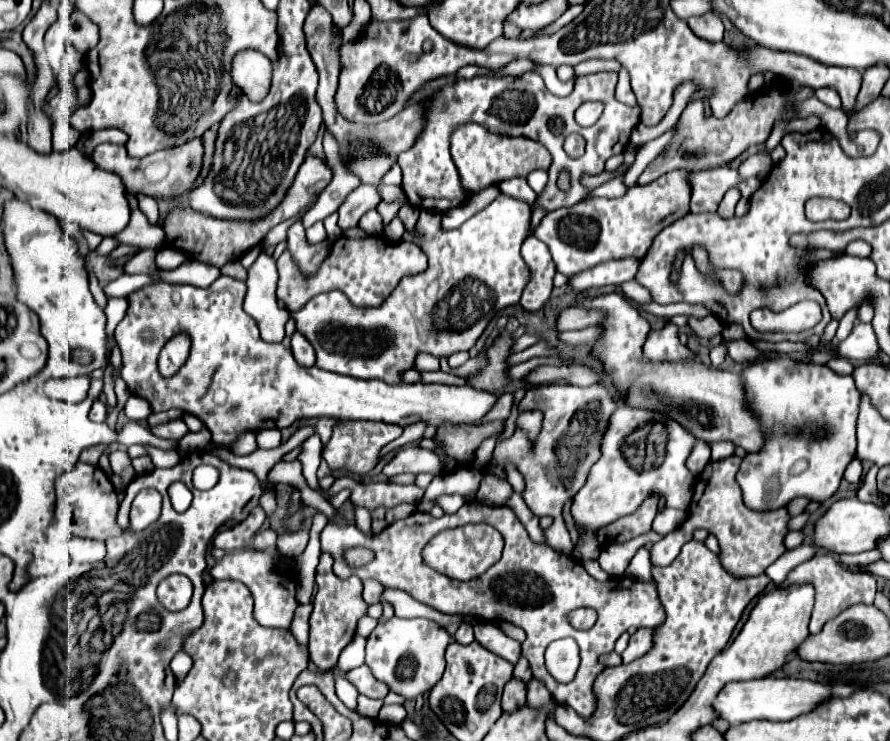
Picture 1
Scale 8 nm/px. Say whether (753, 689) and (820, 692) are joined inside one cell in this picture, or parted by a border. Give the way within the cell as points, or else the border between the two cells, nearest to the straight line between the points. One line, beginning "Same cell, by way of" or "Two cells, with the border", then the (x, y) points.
Same cell, by way of (786, 701)

